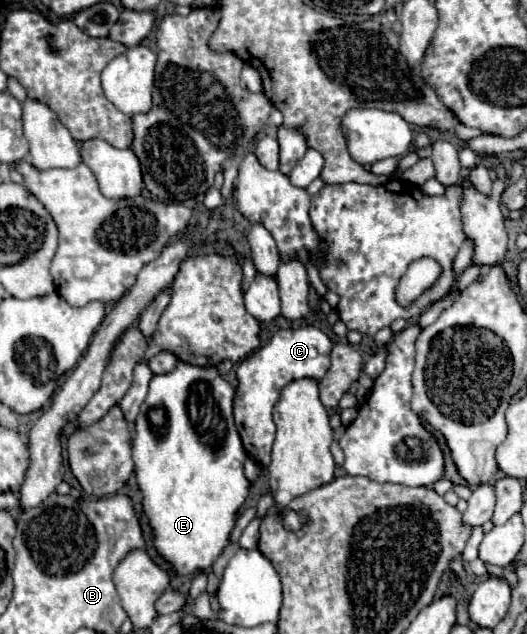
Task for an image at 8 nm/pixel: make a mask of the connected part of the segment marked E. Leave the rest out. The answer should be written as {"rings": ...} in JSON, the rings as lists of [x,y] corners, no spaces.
{"rings":[[[179,360],[173,372],[153,376],[149,394],[135,422],[133,460],[137,484],[143,492],[143,510],[153,528],[157,552],[175,566],[177,574],[197,574],[217,560],[229,542],[237,510],[249,494],[249,480],[243,474],[247,454],[235,430],[231,412],[233,396],[235,388],[221,378],[215,366],[201,368]]]}

